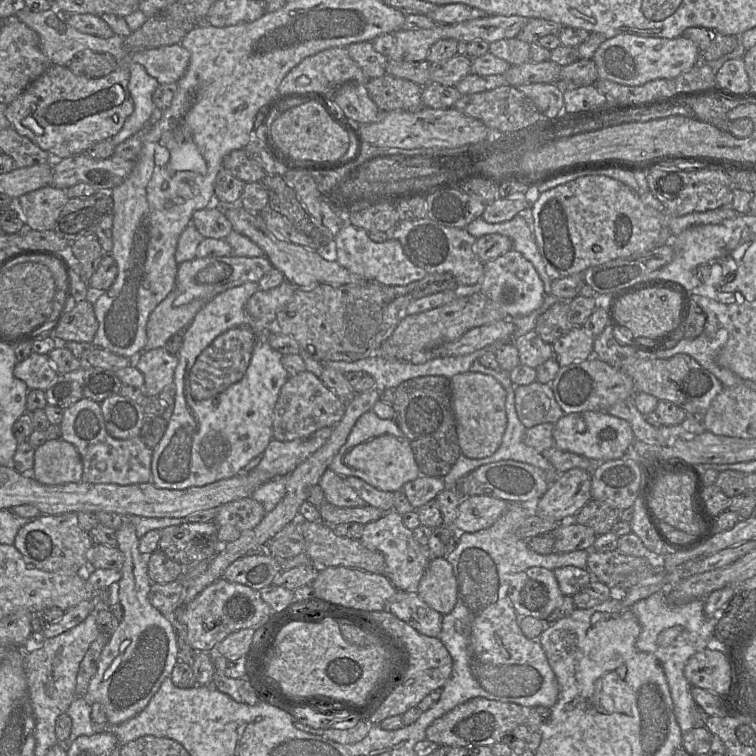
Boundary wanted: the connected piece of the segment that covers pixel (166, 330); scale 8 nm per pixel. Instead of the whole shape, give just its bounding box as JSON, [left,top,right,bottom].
[145,288,209,351]

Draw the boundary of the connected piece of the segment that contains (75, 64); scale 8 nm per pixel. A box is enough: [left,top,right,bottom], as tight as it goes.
[67,49,119,78]

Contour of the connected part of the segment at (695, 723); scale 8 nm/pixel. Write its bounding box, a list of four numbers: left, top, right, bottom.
[631,591,719,733]

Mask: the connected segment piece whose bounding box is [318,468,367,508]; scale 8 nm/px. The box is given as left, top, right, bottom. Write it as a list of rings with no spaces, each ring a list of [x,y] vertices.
[[[329,468],[321,476],[318,485],[329,504],[338,507],[362,507],[367,505],[358,493],[345,483],[344,478]]]

